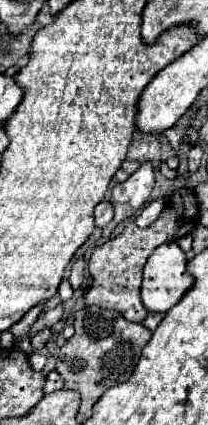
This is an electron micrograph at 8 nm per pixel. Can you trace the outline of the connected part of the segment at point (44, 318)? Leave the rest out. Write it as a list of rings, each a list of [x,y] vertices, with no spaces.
[[[58,304],[56,308],[50,308],[50,310],[44,310],[40,312],[40,316],[36,318],[36,322],[30,326],[30,332],[28,332],[28,338],[36,336],[40,330],[44,328],[52,328],[64,314],[64,304]]]

